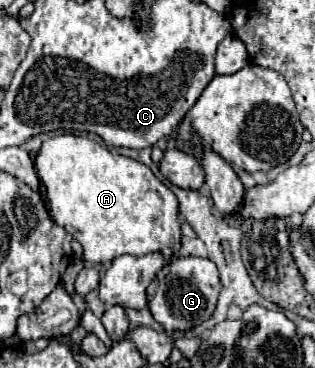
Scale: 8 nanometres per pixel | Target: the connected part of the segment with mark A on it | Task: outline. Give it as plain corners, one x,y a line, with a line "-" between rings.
60,135
60,137
54,137
50,141
46,141
40,149
40,153
36,155
36,171
38,171
38,177
42,181
42,185
46,187
46,201
48,201
48,207
50,207
50,215
54,213
54,221
66,229
66,233
70,233
84,249
84,261
88,263
110,263
114,261
116,257
124,255
124,253
130,253
130,255
148,255
148,253
162,253
164,257
172,257
172,255
178,255
180,247
182,247
182,233
180,233
180,221
178,221
178,201
176,201
176,195
140,161
132,159
132,157
124,157
124,155
116,155
116,153
110,153
106,147
98,145
96,141
88,139
88,137
76,137
76,135

